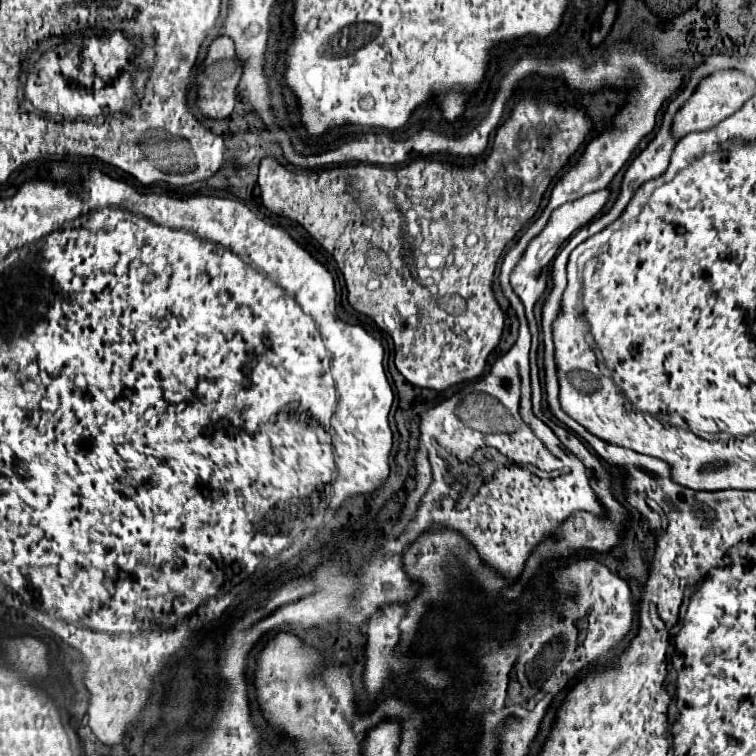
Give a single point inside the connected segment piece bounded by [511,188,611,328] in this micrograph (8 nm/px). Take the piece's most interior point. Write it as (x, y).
(529, 279)

